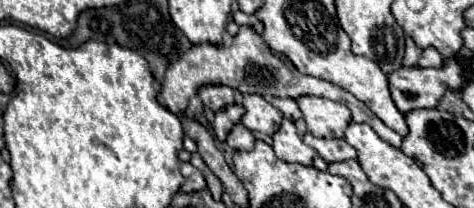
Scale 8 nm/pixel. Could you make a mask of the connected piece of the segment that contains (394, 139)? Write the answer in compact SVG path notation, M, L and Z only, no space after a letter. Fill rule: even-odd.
M255 22L255 26L241 26L237 36L233 38L231 46L215 46L215 44L191 46L175 62L171 62L167 66L165 78L163 78L163 86L161 86L161 92L157 94L157 100L169 112L181 114L187 108L189 98L193 94L197 94L197 88L203 86L203 84L231 86L231 88L239 90L241 94L261 94L261 96L279 96L279 98L299 98L299 96L307 94L307 96L329 98L329 100L345 104L351 110L351 114L353 114L353 122L369 124L391 146L399 148L401 140L403 140L397 132L387 128L361 100L351 96L347 90L343 90L339 86L333 86L331 82L301 74L291 64L289 58L285 58L283 54L277 54L275 50L271 50L267 46L267 42L263 40L263 24L261 22Z

